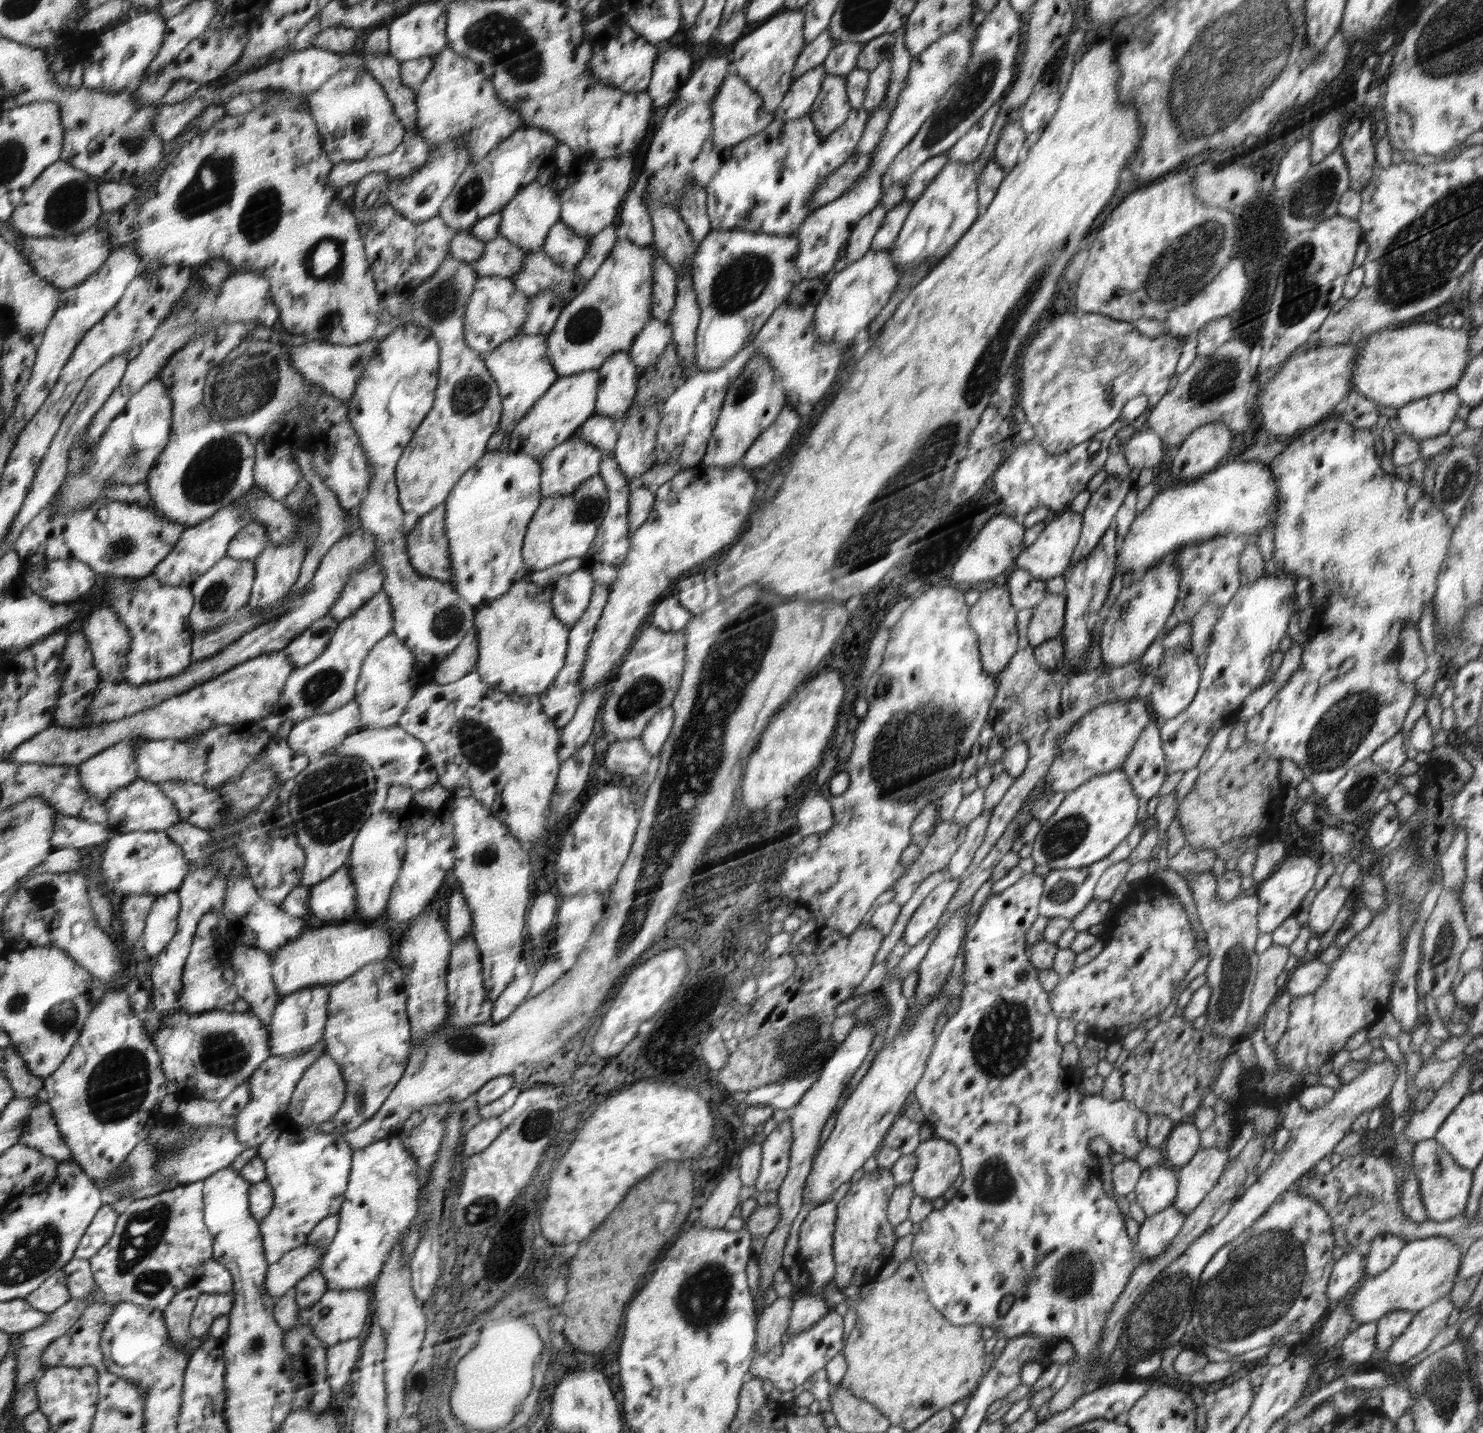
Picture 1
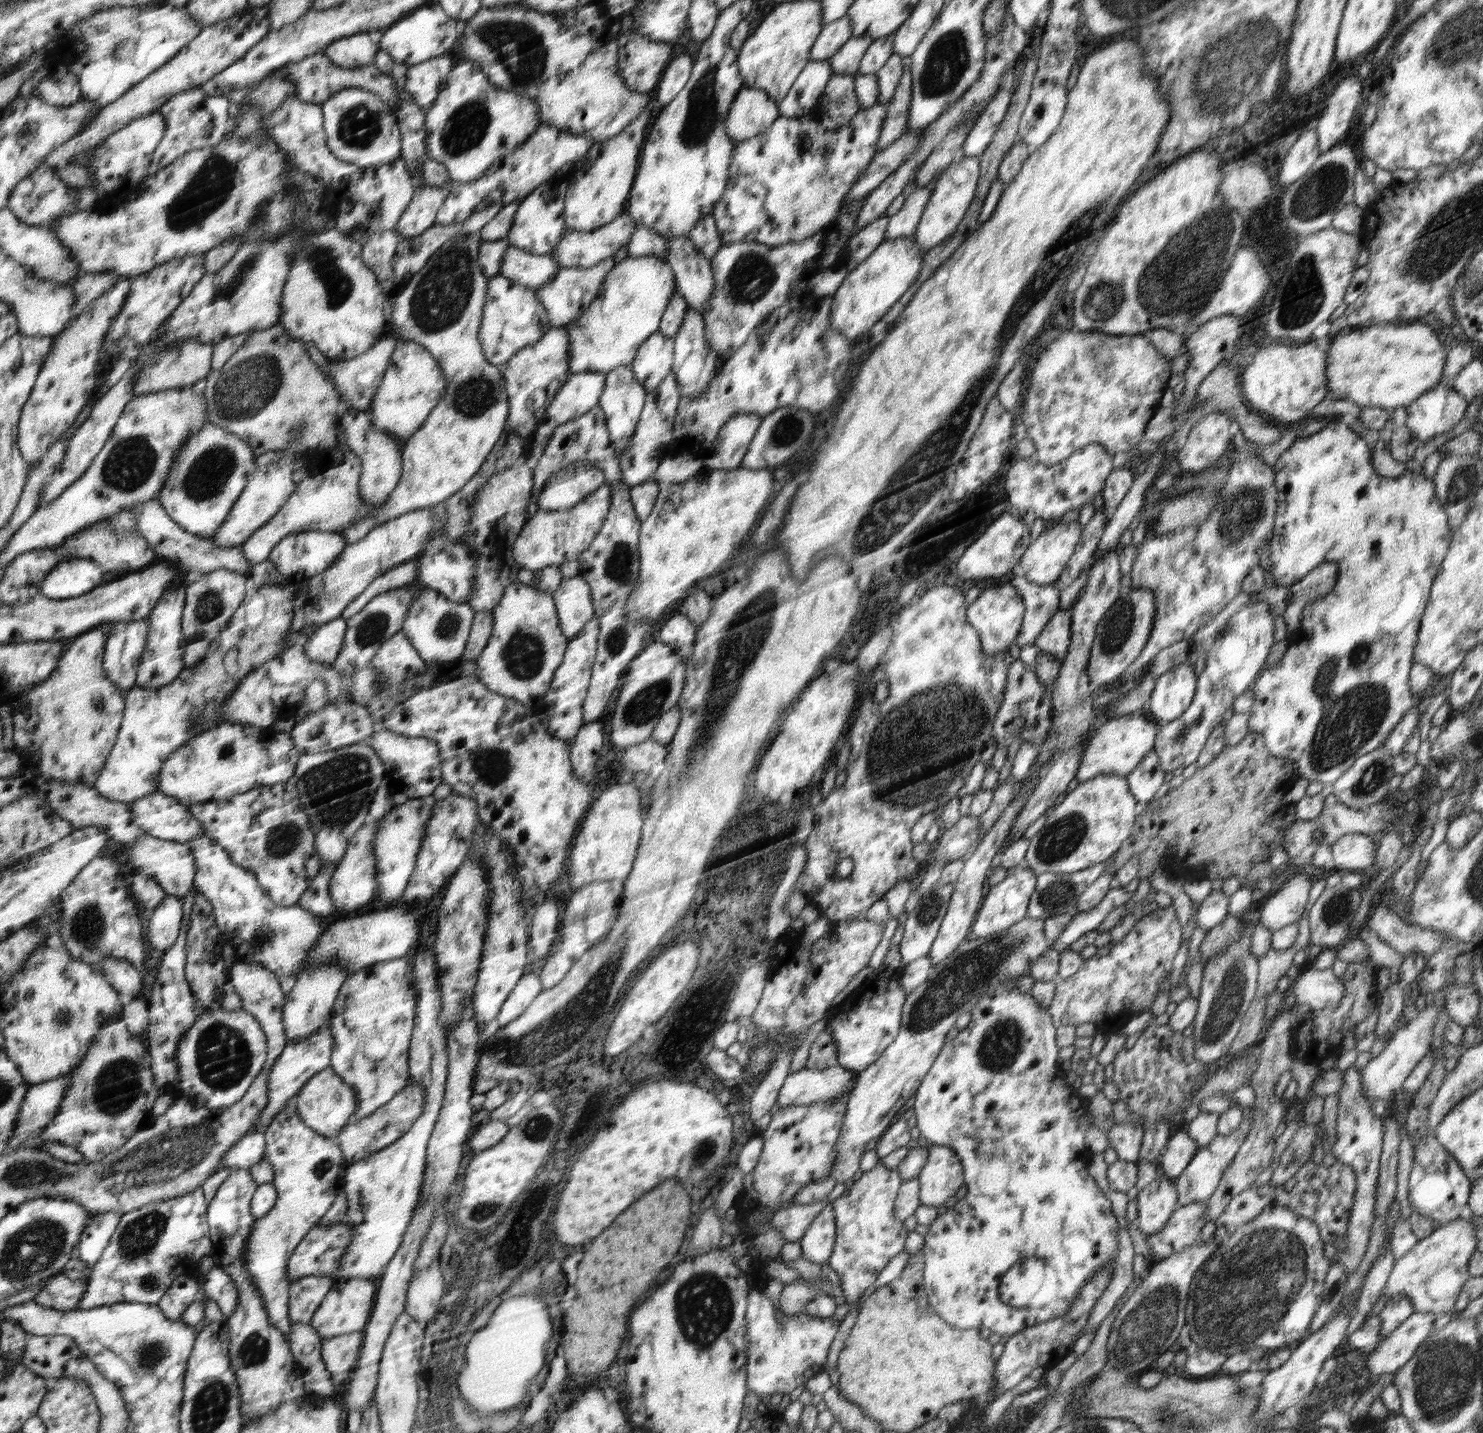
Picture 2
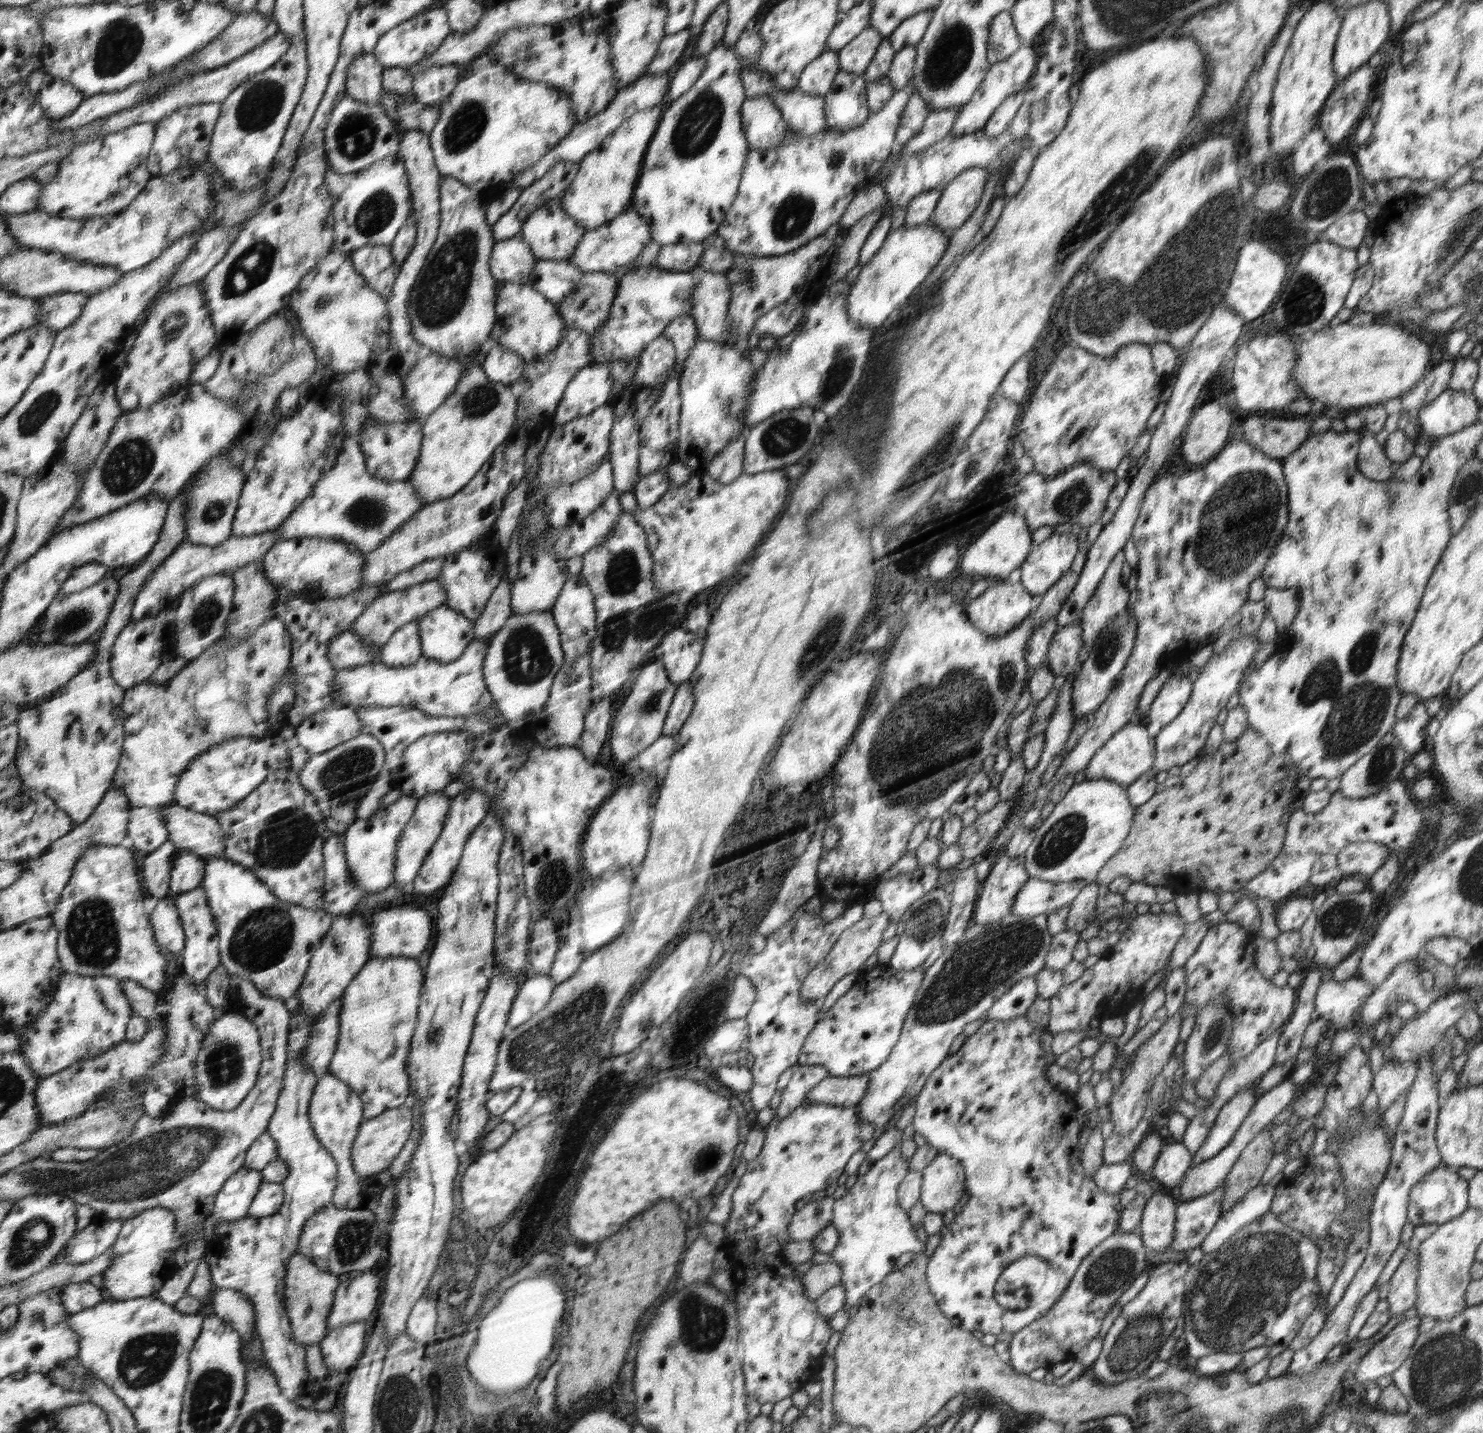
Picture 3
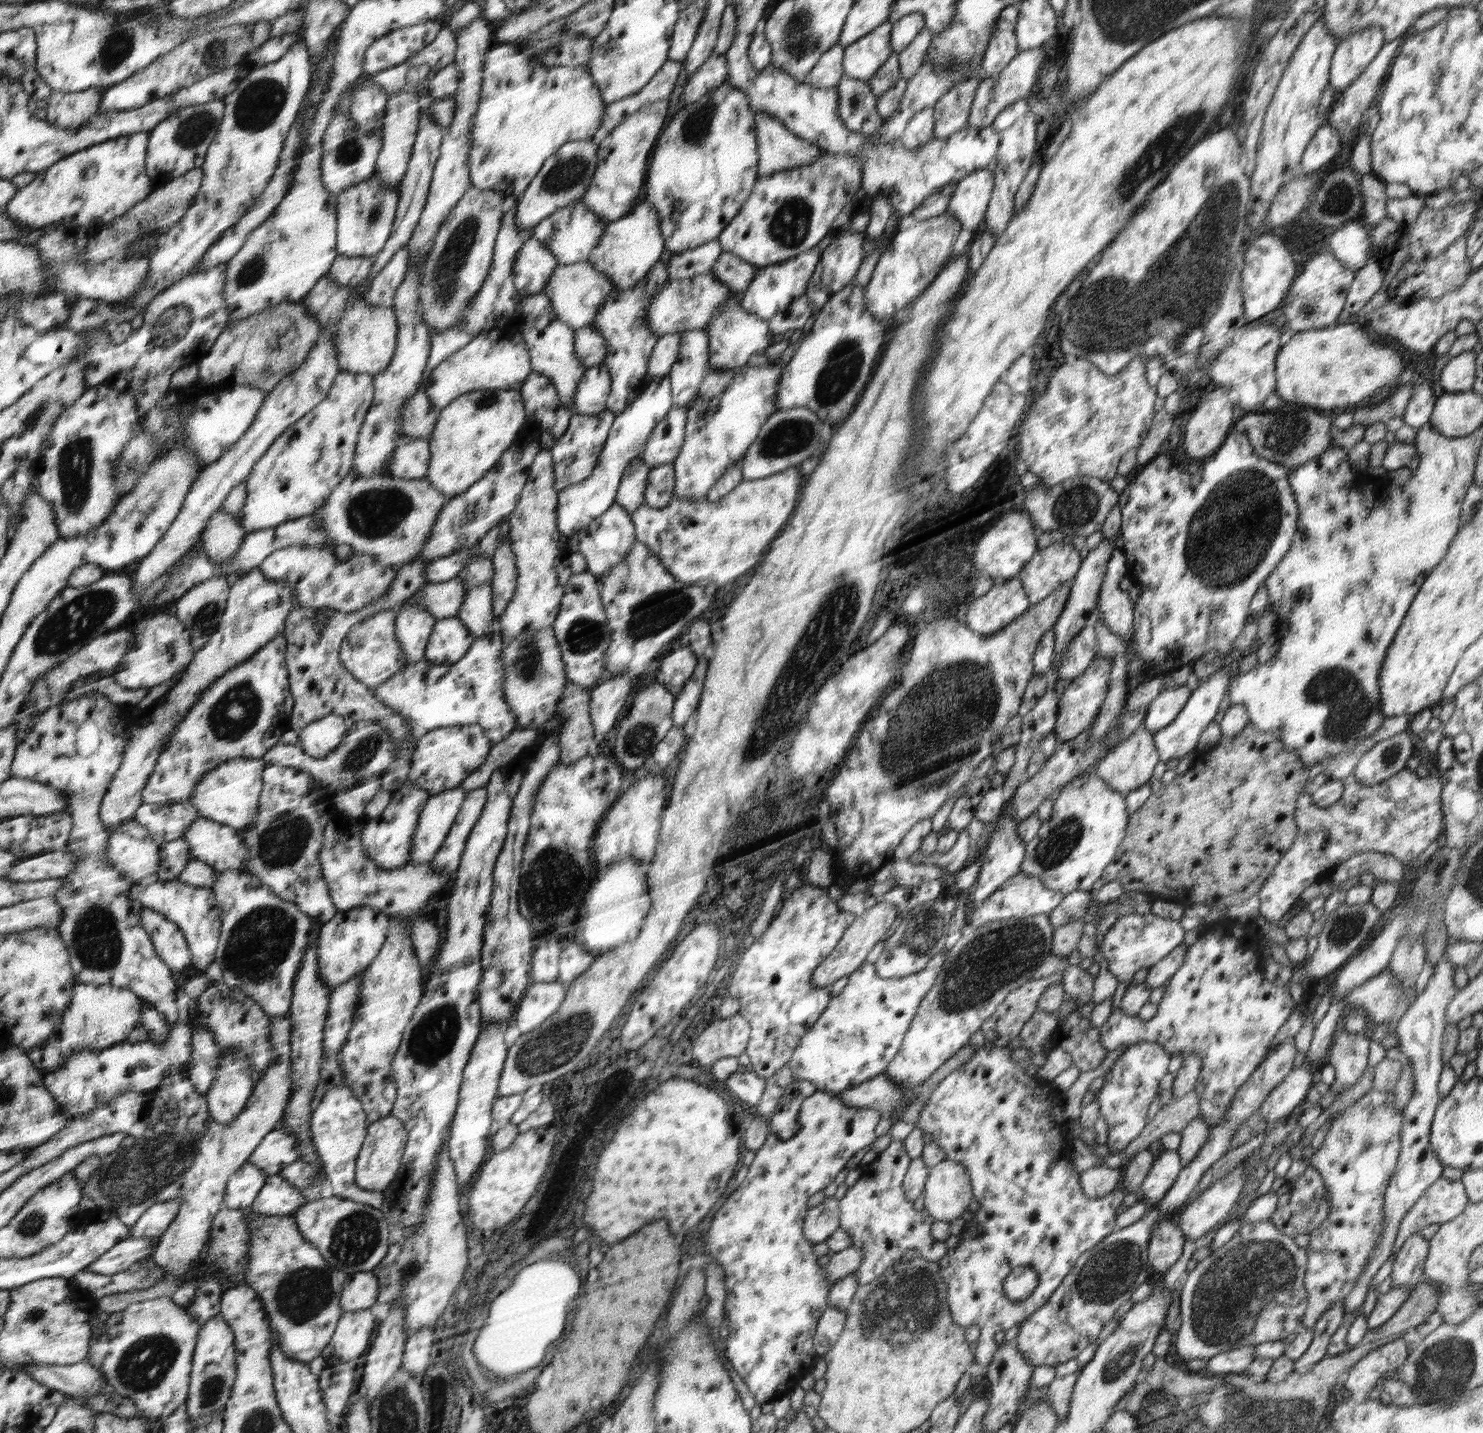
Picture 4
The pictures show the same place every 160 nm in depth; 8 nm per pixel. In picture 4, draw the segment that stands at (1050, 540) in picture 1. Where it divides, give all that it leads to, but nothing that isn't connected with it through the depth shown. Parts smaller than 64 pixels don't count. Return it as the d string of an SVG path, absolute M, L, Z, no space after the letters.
M1060 541L1037 551L1018 574L1030 604L1044 600L1063 584L1072 582L1080 565L1082 559L1072 543Z

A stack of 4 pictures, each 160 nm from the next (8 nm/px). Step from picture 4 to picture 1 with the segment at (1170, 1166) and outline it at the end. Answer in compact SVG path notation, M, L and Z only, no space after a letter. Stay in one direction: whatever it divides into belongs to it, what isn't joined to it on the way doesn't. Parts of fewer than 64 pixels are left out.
M1190 1123L1176 1124L1165 1141L1167 1163L1170 1168L1183 1167L1201 1148L1200 1130Z

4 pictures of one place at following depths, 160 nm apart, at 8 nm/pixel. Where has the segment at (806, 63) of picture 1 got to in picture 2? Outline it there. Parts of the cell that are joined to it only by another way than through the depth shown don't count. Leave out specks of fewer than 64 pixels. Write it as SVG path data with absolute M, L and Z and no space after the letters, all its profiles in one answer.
M844 15L842 18L825 24L818 35L814 46L810 51L808 62L828 60L833 54L840 50L840 47L853 37L853 30L850 19Z

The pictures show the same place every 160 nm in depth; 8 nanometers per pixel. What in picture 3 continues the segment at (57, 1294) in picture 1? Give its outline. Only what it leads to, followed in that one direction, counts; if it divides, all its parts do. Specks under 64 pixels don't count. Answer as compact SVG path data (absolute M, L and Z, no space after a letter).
M90 1281L74 1282L61 1287L63 1306L71 1314L92 1308L103 1301L102 1292Z

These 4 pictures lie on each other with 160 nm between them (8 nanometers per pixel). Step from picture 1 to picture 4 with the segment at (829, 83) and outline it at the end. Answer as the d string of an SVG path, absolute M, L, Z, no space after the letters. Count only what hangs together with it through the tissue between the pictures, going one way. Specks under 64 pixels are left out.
M842 75L836 88L839 115L848 130L870 136L881 128L885 119L878 114L877 96L868 82Z

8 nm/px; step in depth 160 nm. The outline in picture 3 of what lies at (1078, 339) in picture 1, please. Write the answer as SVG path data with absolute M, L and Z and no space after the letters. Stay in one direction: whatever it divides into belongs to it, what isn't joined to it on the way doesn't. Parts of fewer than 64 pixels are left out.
M1138 341L1123 346L1107 358L1094 356L1078 346L1064 346L1054 357L1050 370L1030 398L1028 408L1017 426L1016 440L1022 444L1024 455L1032 459L1033 472L1056 478L1077 463L1115 472L1138 438L1146 432L1147 422L1166 387L1167 377L1162 374L1158 376L1153 371L1152 363L1151 345Z

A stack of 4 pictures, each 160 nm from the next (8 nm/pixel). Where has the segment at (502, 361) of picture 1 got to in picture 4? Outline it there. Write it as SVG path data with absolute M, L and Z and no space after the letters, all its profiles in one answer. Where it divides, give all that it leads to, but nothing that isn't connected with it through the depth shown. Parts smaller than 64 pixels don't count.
M592 326L575 331L575 353L586 369L600 365L607 356L607 344L600 331Z

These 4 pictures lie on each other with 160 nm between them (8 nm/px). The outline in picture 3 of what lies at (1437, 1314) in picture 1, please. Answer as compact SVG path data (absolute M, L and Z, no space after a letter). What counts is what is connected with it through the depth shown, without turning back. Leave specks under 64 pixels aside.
M1417 1314L1409 1316L1377 1342L1360 1359L1357 1369L1353 1372L1355 1380L1368 1385L1398 1370L1420 1334L1418 1332L1420 1319Z

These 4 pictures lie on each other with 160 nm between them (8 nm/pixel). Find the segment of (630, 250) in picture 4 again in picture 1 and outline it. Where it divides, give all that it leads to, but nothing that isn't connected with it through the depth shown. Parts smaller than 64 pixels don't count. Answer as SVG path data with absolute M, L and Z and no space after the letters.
M562 220L550 229L545 238L543 251L566 270L574 269L584 258L589 247L589 239L580 238Z

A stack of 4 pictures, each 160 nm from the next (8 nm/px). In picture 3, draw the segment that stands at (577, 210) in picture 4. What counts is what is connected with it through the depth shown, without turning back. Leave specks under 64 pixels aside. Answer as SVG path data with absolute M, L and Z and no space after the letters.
M557 200L541 206L526 219L520 234L531 246L532 254L542 260L568 261L587 230L570 218Z

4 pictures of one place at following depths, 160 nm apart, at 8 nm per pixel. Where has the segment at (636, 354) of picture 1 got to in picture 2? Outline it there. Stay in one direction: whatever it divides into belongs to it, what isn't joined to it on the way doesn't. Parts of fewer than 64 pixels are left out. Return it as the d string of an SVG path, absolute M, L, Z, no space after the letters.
M660 331L654 333L638 349L637 356L632 361L633 373L638 383L649 392L661 384L662 379L672 372L673 361L676 353L676 343L672 338L662 334Z

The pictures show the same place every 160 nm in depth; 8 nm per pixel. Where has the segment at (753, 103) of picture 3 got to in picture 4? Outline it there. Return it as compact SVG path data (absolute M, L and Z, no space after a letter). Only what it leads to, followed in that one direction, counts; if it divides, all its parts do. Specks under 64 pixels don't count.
M766 112L755 113L758 176L809 166L823 156L823 149L796 137L784 123Z

